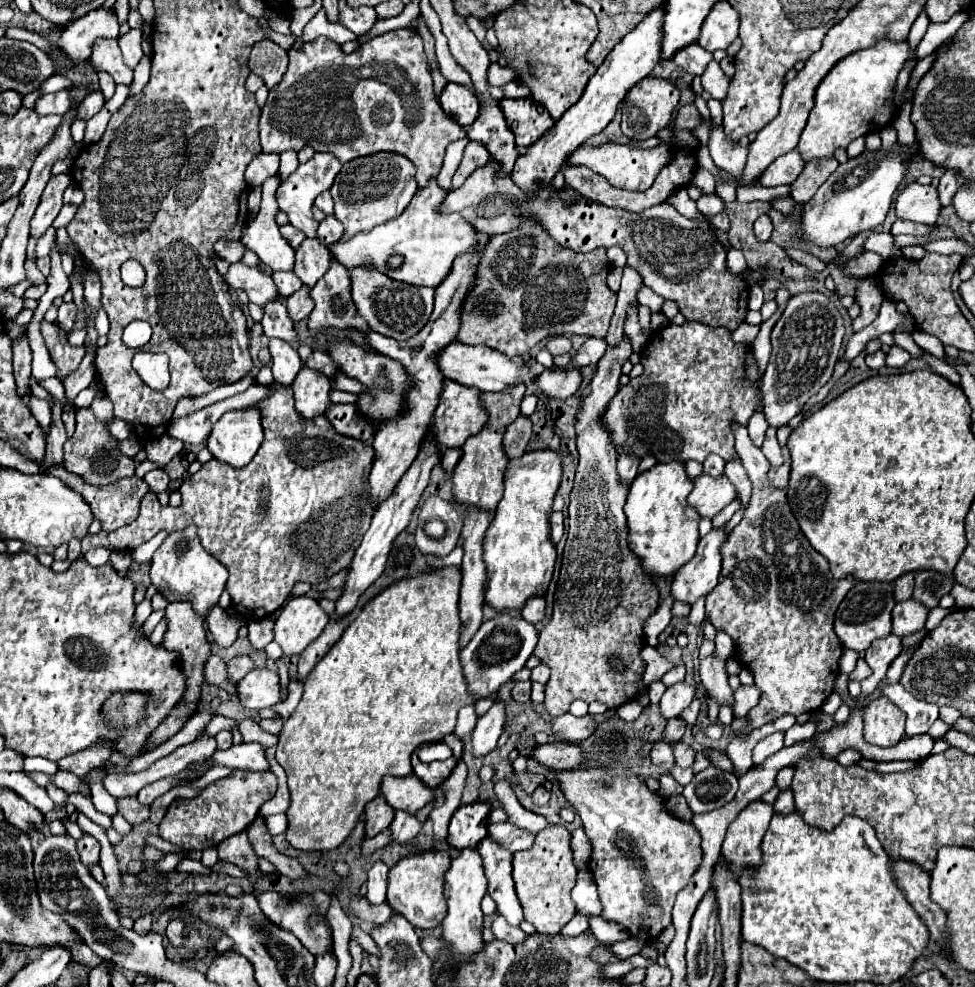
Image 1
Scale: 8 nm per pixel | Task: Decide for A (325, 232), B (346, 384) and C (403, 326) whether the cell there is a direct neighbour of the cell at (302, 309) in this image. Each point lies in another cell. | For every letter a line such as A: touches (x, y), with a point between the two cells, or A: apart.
A: apart
B: apart
C: apart

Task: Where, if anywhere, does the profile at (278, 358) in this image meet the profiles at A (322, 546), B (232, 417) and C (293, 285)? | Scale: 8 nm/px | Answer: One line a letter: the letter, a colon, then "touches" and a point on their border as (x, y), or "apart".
A: touches (282, 384)
B: apart
C: apart

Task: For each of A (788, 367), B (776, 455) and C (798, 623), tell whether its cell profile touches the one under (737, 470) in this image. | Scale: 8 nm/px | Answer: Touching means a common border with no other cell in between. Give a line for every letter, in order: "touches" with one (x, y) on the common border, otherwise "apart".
A: apart
B: apart
C: touches (748, 479)

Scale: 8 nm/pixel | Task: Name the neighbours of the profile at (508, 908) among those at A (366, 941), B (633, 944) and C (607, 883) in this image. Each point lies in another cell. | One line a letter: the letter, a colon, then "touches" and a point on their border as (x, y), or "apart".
A: apart
B: apart
C: apart

